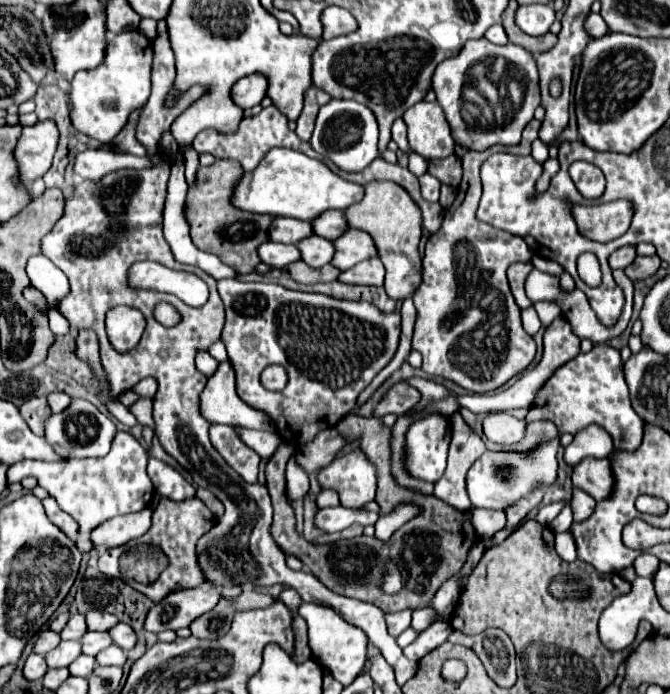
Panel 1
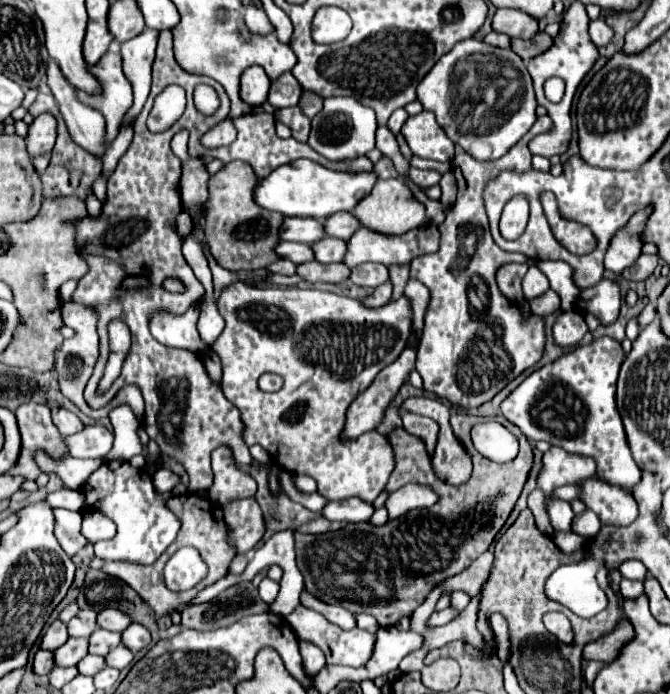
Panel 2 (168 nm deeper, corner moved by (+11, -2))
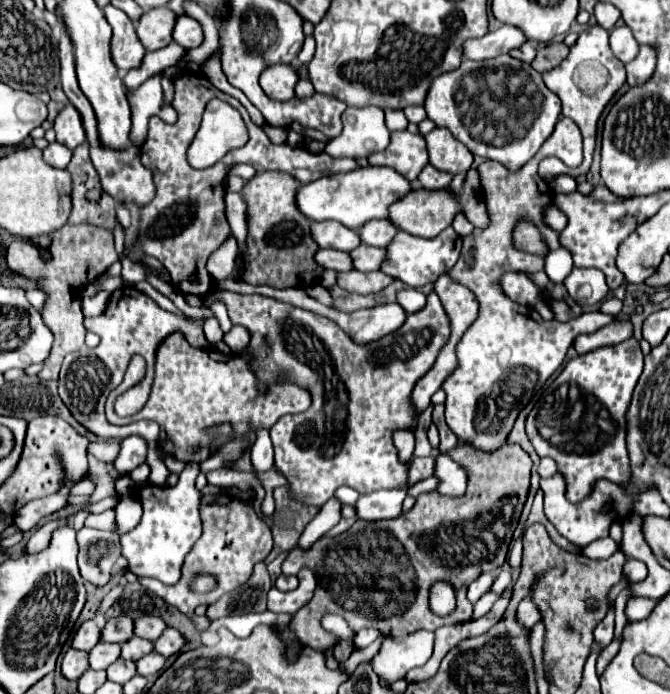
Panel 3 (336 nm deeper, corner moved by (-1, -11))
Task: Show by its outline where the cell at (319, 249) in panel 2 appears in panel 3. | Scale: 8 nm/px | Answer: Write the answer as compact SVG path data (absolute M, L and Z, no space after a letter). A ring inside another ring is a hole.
M360 245L350 253L350 259L358 271L378 271L380 263L384 261L384 249Z

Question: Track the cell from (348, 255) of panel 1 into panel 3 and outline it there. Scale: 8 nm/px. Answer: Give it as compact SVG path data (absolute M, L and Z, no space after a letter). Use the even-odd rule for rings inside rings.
M452 227L444 229L434 239L422 239L422 237L414 237L404 231L398 231L396 237L386 247L386 259L382 261L380 271L394 279L400 279L408 287L422 287L422 285L434 283L440 275L444 275L448 269L454 267L460 255L460 247L462 247L462 237Z

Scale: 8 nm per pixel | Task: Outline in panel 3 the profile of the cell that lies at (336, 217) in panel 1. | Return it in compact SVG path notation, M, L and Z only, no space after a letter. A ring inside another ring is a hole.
M386 219L382 221L368 221L364 223L364 227L360 227L358 237L364 245L372 245L372 247L386 247L388 239L392 239L392 235L398 233L396 227L392 227L392 223L388 223Z

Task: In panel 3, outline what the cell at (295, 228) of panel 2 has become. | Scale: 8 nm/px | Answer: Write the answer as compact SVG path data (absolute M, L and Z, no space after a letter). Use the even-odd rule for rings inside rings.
M322 221L312 223L312 239L318 243L320 249L338 249L338 251L352 251L360 245L360 237L356 231L344 227L336 221Z

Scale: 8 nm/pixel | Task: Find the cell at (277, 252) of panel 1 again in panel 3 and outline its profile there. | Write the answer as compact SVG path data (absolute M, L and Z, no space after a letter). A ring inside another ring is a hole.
M320 249L314 255L314 261L320 267L324 267L324 269L334 269L334 271L348 271L348 269L352 269L352 261L350 261L348 253L336 251L336 249Z

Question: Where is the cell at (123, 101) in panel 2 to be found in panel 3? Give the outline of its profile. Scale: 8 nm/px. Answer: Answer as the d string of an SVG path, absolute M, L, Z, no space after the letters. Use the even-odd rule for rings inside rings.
M154 75L146 79L140 87L128 89L128 103L132 111L132 131L130 141L134 147L140 147L148 133L148 121L152 115L162 117L168 123L176 121L176 111L170 105L164 105L162 101L162 87L160 87L162 75Z

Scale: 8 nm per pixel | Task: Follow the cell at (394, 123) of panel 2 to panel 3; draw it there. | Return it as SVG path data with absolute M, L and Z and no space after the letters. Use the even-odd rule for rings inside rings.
M410 105L410 107L406 107L404 115L406 115L406 119L408 119L410 123L416 123L416 125L418 125L422 119L426 119L426 111L424 111L422 107L418 107L418 105Z

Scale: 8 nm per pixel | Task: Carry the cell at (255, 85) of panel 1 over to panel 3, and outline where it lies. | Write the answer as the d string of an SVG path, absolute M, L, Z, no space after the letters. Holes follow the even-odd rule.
M270 65L260 75L260 87L270 99L288 101L294 97L294 85L298 75L292 65Z

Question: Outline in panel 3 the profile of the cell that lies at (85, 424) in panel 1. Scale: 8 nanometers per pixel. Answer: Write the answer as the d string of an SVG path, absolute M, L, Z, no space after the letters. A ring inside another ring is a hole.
M130 435L120 443L120 453L118 457L112 461L114 469L120 471L122 475L130 473L134 467L142 465L146 459L146 443L142 437L138 435Z

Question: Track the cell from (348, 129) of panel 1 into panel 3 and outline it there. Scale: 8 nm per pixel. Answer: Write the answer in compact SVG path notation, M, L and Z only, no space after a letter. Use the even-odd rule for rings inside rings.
M348 107L342 113L342 133L326 143L330 157L366 159L388 147L390 131L384 123L384 111L378 107Z

